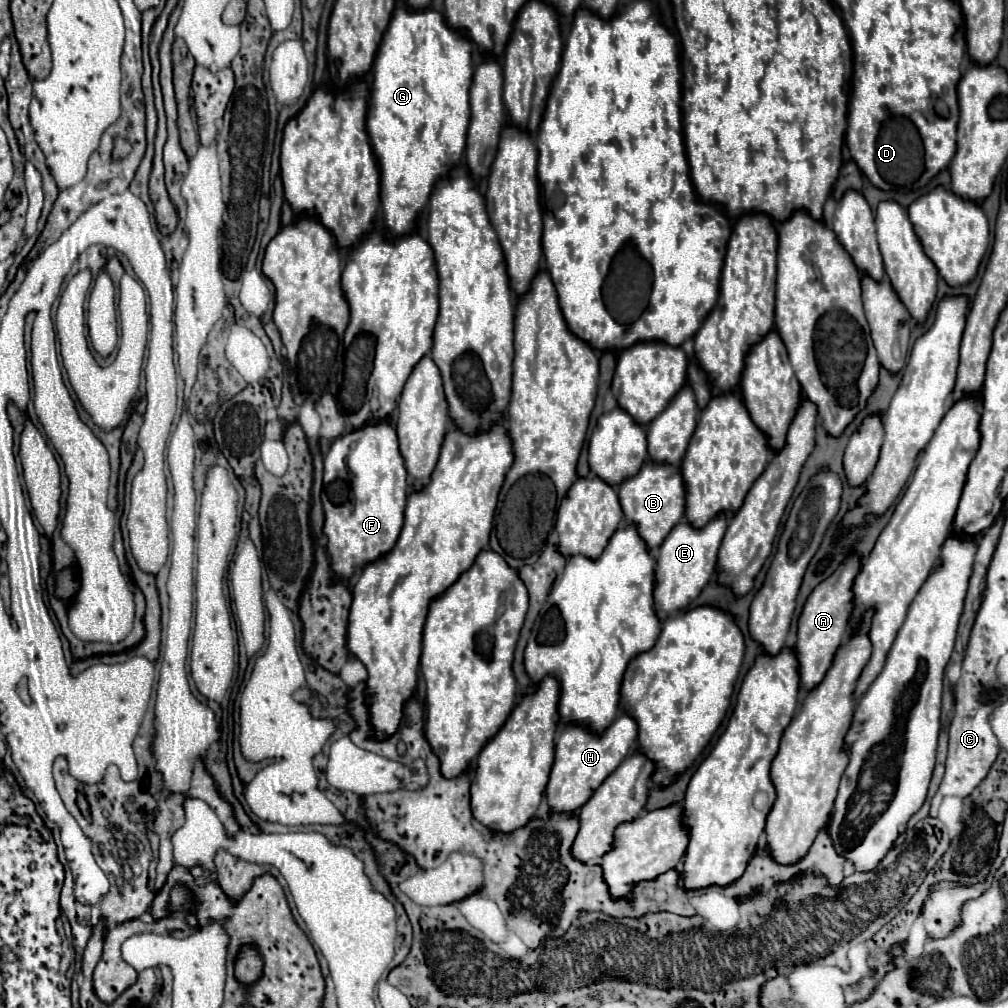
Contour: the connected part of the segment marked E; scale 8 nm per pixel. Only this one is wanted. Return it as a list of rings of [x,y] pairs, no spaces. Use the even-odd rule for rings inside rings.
[[[721,514],[699,530],[695,530],[687,522],[681,522],[663,540],[663,544],[657,550],[655,590],[653,590],[655,612],[659,620],[665,620],[669,614],[687,608],[701,594],[703,586],[709,582],[709,578],[715,572],[717,552],[725,536],[725,530],[727,530],[727,516]]]

